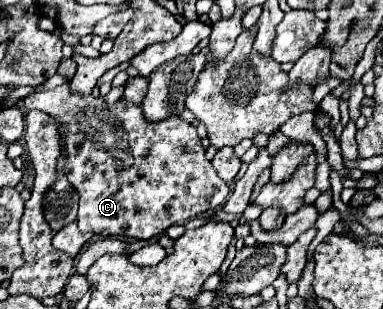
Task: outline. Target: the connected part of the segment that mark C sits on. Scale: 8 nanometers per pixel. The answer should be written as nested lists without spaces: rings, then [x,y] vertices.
[[[60,85],[48,91],[38,91],[24,97],[26,109],[38,109],[50,115],[60,133],[60,145],[66,153],[64,173],[70,185],[80,195],[78,209],[78,227],[80,231],[90,231],[100,235],[102,231],[114,237],[126,239],[152,239],[166,231],[170,225],[184,225],[188,219],[194,219],[202,213],[216,211],[224,205],[230,189],[216,175],[210,161],[204,157],[202,141],[196,135],[196,127],[182,121],[178,115],[172,119],[146,123],[140,105],[118,99],[112,107],[104,97],[94,95],[76,95],[68,85]]]

